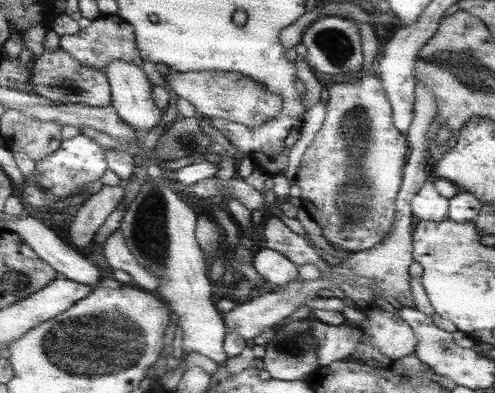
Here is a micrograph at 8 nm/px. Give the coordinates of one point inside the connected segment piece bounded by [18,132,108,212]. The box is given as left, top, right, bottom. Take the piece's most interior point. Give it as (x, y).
(79, 160)

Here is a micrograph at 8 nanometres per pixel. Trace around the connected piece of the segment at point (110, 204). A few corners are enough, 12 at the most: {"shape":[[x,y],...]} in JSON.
{"shape":[[123,185],[83,198],[69,244],[86,254],[98,228],[123,202]]}

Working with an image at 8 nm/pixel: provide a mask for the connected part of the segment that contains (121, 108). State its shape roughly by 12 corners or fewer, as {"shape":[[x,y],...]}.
{"shape":[[112,61],[111,105],[144,140],[162,119],[142,68]]}

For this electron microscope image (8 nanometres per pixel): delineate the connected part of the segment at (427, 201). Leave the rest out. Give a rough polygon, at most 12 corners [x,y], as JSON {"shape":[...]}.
{"shape":[[430,176],[412,199],[421,221],[448,219],[449,198],[438,194]]}

